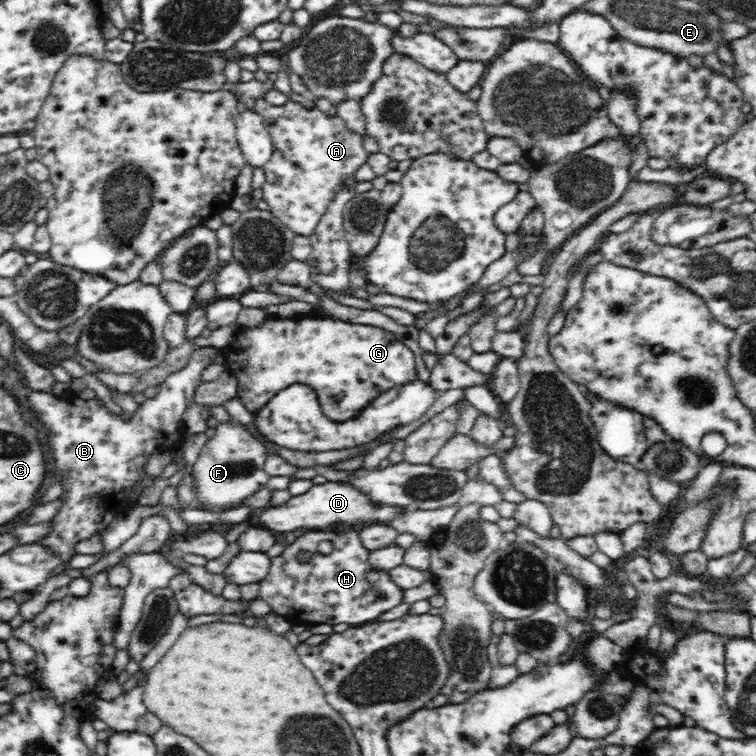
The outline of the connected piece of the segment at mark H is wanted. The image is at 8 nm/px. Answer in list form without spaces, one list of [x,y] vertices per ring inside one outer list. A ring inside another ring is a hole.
[[[350,529],[350,540],[330,540],[328,531],[308,532],[302,538],[285,545],[284,551],[271,558],[268,574],[259,582],[259,597],[272,607],[272,613],[285,617],[291,624],[364,624],[368,620],[378,618],[383,612],[404,602],[405,591],[402,590],[388,570],[375,570],[370,563],[370,550],[358,540],[358,532]],[[329,540],[333,551],[323,555],[318,551],[318,544]],[[300,552],[310,552],[310,560],[302,562],[298,559]]]

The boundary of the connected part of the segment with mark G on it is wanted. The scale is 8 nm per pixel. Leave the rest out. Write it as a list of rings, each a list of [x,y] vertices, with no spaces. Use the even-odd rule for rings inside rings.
[[[268,316],[259,325],[239,329],[232,342],[224,348],[230,352],[230,360],[238,362],[240,370],[229,370],[237,381],[237,397],[246,410],[257,414],[274,396],[294,384],[308,385],[318,398],[318,403],[329,420],[346,422],[358,418],[372,402],[388,390],[418,380],[412,349],[408,348],[395,334],[377,326],[352,324],[337,318],[312,317],[280,318]]]

